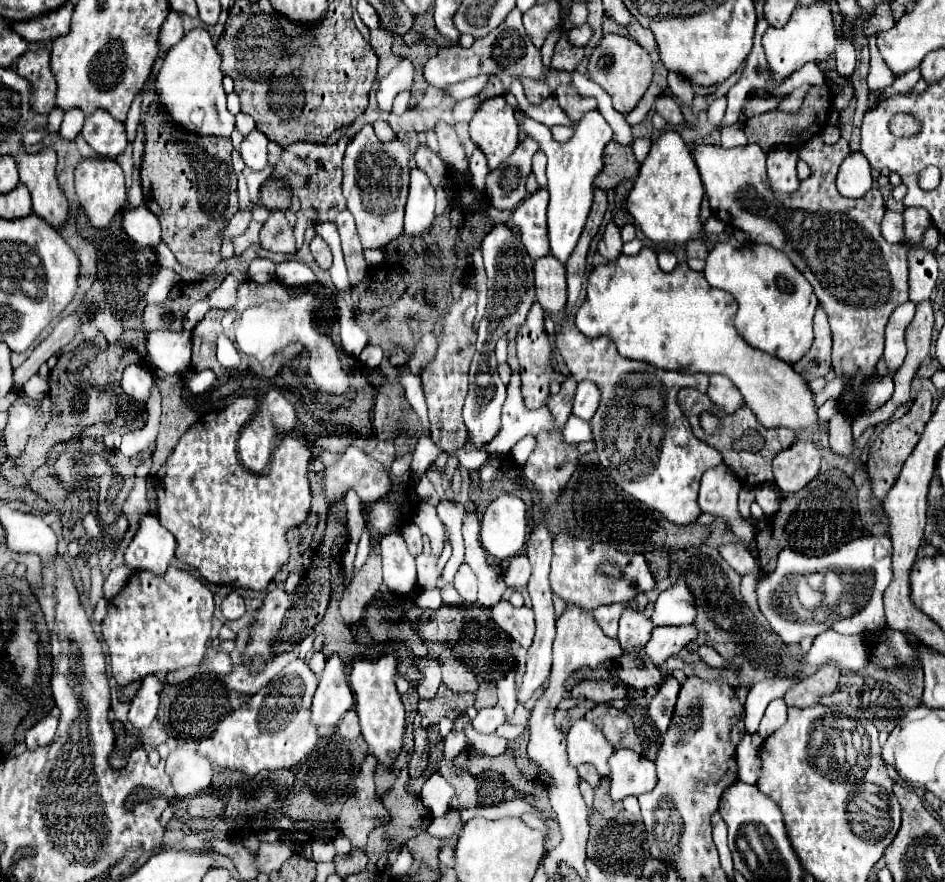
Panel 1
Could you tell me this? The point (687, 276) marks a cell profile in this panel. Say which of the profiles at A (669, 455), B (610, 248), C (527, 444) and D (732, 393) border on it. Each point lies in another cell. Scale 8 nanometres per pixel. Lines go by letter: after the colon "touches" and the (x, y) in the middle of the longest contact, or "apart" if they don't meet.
A: touches (631, 357)
B: touches (613, 259)
C: apart
D: touches (733, 384)

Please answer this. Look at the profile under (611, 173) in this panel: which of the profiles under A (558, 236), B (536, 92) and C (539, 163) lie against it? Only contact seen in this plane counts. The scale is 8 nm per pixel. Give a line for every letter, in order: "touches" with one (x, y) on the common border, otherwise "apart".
A: touches (604, 162)
B: apart
C: apart

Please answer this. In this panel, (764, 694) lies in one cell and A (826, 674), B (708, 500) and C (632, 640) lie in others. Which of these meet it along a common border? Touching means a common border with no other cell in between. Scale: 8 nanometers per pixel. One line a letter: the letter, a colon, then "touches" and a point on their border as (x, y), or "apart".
A: touches (789, 687)
B: apart
C: apart

